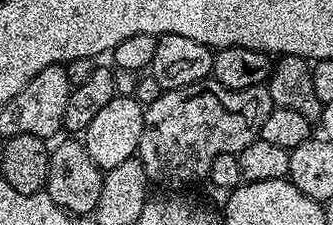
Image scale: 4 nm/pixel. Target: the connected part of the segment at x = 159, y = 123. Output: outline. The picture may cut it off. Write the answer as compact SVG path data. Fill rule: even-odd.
M214 77L201 80L200 83L185 85L181 89L163 91L153 105L143 112L143 128L141 129L141 145L137 152L139 164L145 169L148 180L159 183L195 183L198 179L206 180L211 174L211 166L221 153L238 155L253 140L259 138L261 125L265 125L265 117L269 117L272 101L266 86L249 89L225 89Z

